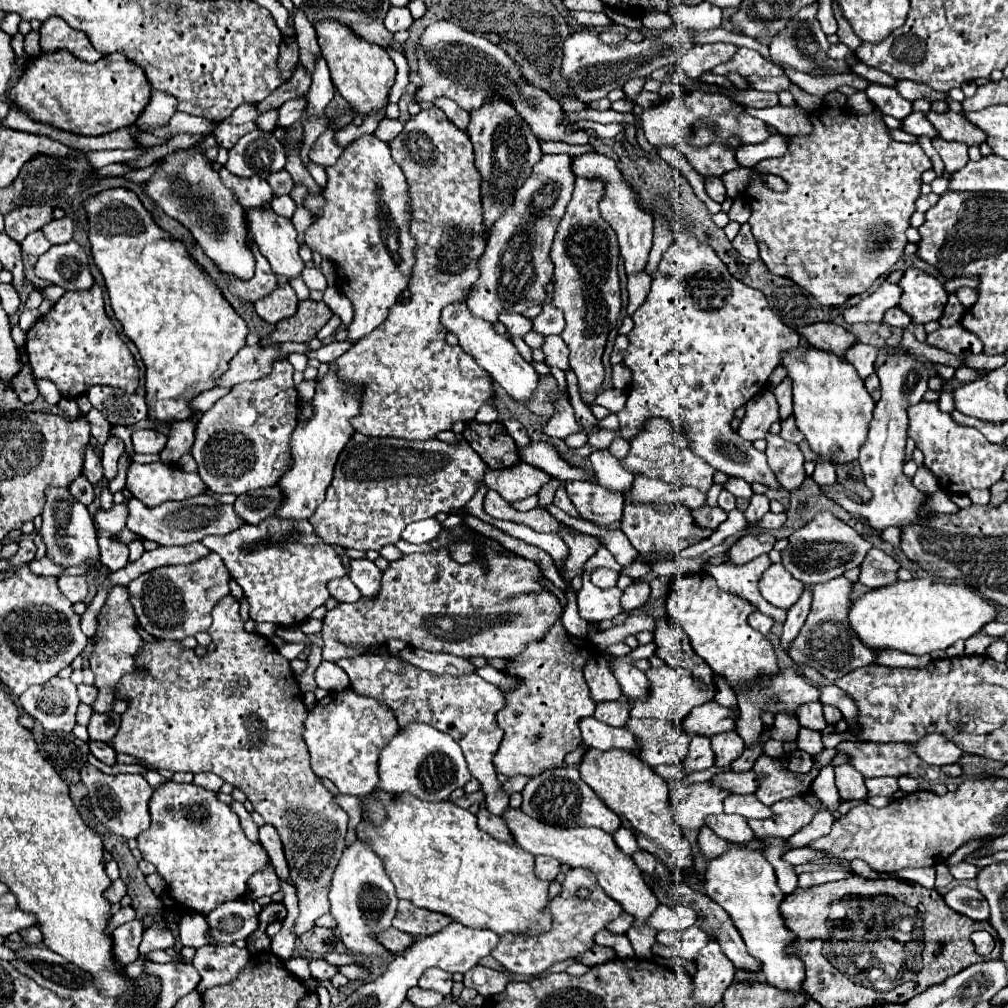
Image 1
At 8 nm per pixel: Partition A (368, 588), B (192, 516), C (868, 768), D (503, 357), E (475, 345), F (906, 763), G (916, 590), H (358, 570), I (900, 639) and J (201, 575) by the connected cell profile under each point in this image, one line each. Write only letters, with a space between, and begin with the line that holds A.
A H
B
C F
D E
G I
J

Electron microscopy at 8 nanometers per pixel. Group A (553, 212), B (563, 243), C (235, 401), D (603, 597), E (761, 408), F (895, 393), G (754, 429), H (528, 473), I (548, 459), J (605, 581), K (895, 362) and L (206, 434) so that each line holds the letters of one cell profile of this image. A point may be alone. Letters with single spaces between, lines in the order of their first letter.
A
B
C L
D
E G
F K
H
I
J

